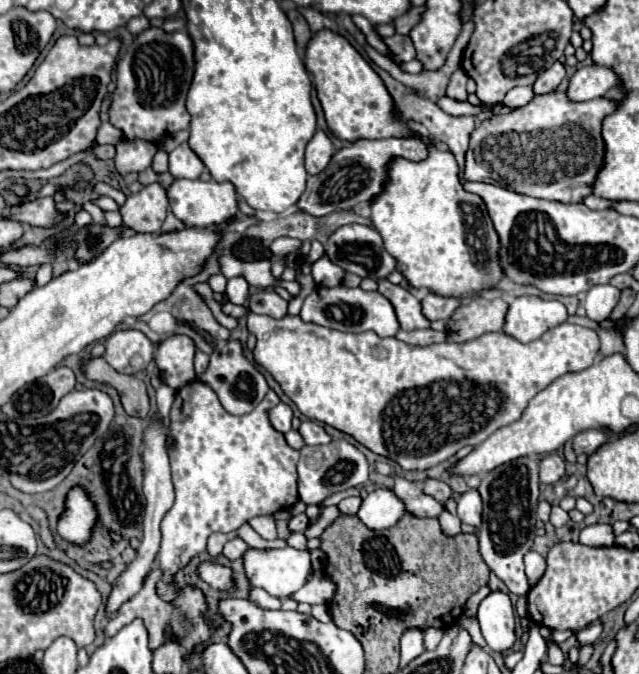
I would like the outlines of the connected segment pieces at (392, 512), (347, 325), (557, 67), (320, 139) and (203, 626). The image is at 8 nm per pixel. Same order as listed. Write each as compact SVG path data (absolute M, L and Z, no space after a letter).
M377 488L367 498L363 498L363 504L357 512L361 522L371 530L383 530L393 528L401 516L405 514L405 504L395 496L389 488Z
M343 284L335 288L315 288L303 302L301 320L319 324L325 328L341 330L341 332L365 332L373 330L377 336L395 336L399 330L399 322L391 302L379 292L365 292L363 288L347 288Z
M555 62L551 68L547 68L545 72L539 74L539 78L533 84L533 92L535 94L547 94L557 90L557 86L561 84L561 80L565 78L565 66L561 62Z
M319 128L313 138L309 140L307 144L307 150L305 150L305 170L307 174L319 174L327 162L331 160L333 156L333 144L329 140L329 136Z
M153 568L151 574L149 574L147 580L145 580L145 586L141 588L141 592L139 592L133 600L125 602L125 604L119 608L117 616L115 616L111 622L107 622L105 634L107 634L107 636L113 636L113 634L119 632L125 624L129 624L131 620L143 618L143 622L145 622L145 626L147 626L147 630L149 630L149 646L151 646L151 650L155 650L157 646L161 646L161 644L165 642L165 636L167 636L167 634L173 636L173 638L179 638L181 644L183 644L187 650L191 650L195 644L201 644L201 642L209 640L213 628L207 626L207 622L205 622L203 616L201 616L203 610L205 610L205 598L203 598L203 594L201 594L199 590L195 590L195 588L185 588L185 590L179 588L179 598L175 600L175 604L167 604L167 602L163 602L163 600L157 596L157 592L155 592L155 584L157 584L159 578L161 578L161 572L159 572L157 568Z

